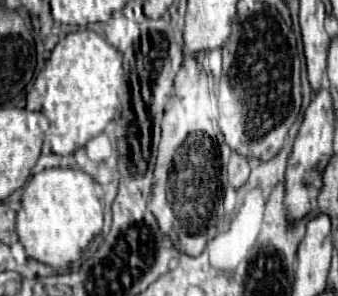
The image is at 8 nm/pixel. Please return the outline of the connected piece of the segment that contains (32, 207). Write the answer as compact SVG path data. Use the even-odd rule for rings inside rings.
M46 168L30 178L22 194L16 232L26 254L54 268L78 260L96 232L102 230L102 200L96 196L96 182L90 174L76 168Z

